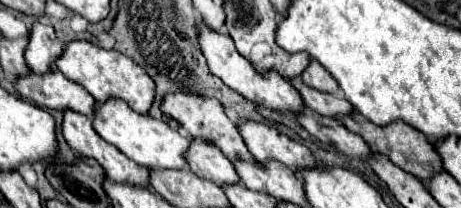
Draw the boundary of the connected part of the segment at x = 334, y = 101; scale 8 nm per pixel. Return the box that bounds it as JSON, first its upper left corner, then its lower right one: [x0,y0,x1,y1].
[291,79,353,119]

